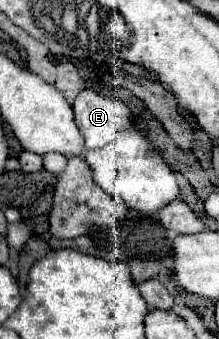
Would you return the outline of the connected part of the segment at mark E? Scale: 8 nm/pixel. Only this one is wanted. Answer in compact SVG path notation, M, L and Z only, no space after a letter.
M84 89L76 97L72 109L86 151L106 147L118 129L128 129L132 125L132 113L122 101L102 97L92 89Z

